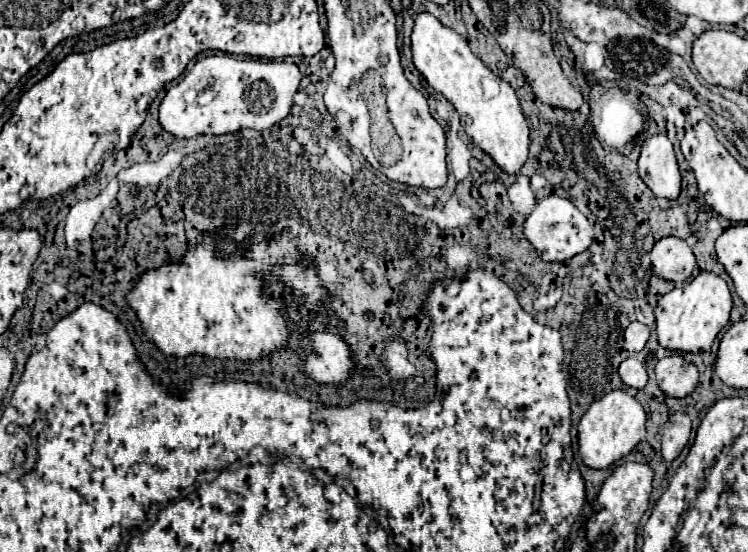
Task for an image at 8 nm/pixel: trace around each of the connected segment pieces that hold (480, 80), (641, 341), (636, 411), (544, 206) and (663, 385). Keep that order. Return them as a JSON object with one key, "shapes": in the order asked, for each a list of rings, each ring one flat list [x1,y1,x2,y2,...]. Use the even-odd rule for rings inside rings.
{"shapes":[[[420,13,412,31,412,57,430,87,442,93,458,111,462,129,506,173,518,173,528,159,528,123,514,89,494,75,468,47,466,39,442,25,434,15]],[[630,323,624,331,624,349,630,353,638,353,644,349,650,337,650,329,642,323]],[[610,391,594,401,578,423,578,455,590,469,608,469,620,457,626,457,646,433,646,413,642,405,626,391]],[[550,195,538,201,534,211,524,221,524,237,534,245,542,261,548,263,562,263,572,259,574,255,586,251,594,241,594,231,586,215,582,215,574,203,564,197]],[[678,353,656,363,656,383,668,397,688,397,698,385,698,369,684,361]]]}

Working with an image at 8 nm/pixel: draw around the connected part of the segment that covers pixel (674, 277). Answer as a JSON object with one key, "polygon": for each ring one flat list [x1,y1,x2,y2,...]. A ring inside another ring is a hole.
{"polygon":[[664,237,656,241,654,249,650,251,650,261,652,271,658,277,674,283,686,281,696,265,692,249,680,237]]}

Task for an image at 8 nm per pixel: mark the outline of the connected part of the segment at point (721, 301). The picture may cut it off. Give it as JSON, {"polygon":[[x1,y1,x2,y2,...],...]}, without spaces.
{"polygon":[[700,273,688,285,672,289,656,303,656,335,658,343,670,351,700,353,710,351,716,335,728,323,732,309,732,297,726,281,714,273]]}

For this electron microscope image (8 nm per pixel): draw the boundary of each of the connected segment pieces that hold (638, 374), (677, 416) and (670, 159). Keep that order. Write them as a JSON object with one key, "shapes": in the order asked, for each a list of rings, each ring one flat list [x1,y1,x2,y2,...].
{"shapes":[[[632,357,620,363,618,373,620,373,620,379,632,389,642,389,646,385,646,381,648,381,646,367,638,359,632,359]],[[674,413,664,425,662,433,662,459,674,461,690,439,690,417,686,413]],[[658,133,646,139,638,157,638,173,656,197,670,201,678,199,682,191,682,175,672,141,666,135]]]}

